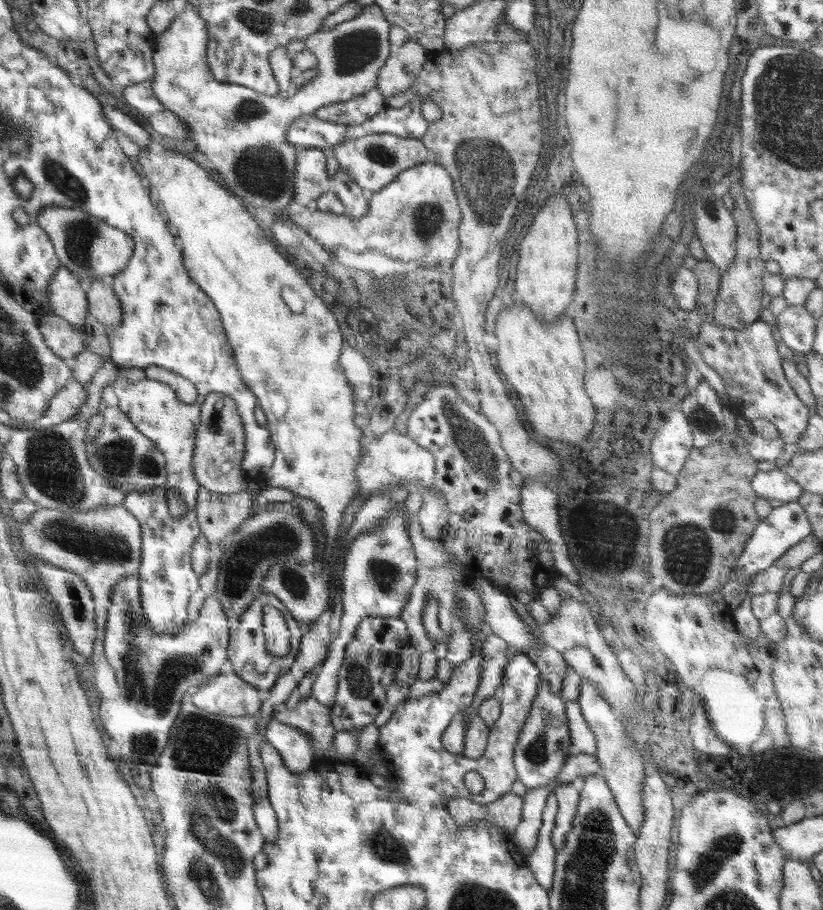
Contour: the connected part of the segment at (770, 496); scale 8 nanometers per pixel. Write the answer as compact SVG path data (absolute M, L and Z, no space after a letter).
M780 468L770 472L758 471L751 480L751 487L760 498L767 501L780 500L784 503L796 501L804 492L803 488Z

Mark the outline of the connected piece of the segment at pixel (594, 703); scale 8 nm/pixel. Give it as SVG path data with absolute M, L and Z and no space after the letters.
M581 679L580 688L576 702L580 704L585 721L594 733L597 746L595 757L602 770L601 775L611 790L620 814L624 817L630 830L638 836L639 830L643 828L645 817L641 789L645 777L643 756L633 745L633 740L627 735L627 730L614 708L597 694L596 687L588 680Z

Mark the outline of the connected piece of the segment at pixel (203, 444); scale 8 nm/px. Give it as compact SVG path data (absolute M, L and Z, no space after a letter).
M222 393L208 394L201 406L191 462L199 486L217 494L235 494L247 490L246 476L241 469L245 442L244 425L234 399Z

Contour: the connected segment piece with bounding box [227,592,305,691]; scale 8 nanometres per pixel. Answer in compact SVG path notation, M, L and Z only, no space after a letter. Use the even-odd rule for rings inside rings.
M271 592L259 593L257 597L248 605L246 612L241 616L235 638L229 641L227 646L228 661L233 665L233 671L242 680L255 686L258 690L269 690L276 684L276 680L291 670L291 666L296 659L296 655L301 643L302 635L305 631L301 625L285 607L283 602ZM267 606L277 608L286 619L287 627L291 632L291 649L286 656L274 656L265 647L265 636L263 635L263 610Z

